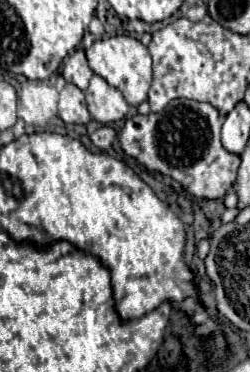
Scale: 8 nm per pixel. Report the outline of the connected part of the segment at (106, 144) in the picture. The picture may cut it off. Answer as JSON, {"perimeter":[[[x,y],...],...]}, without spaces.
{"perimeter":[[[101,126],[91,134],[91,142],[99,148],[99,150],[109,150],[113,140],[115,140],[115,130],[111,126]]]}

